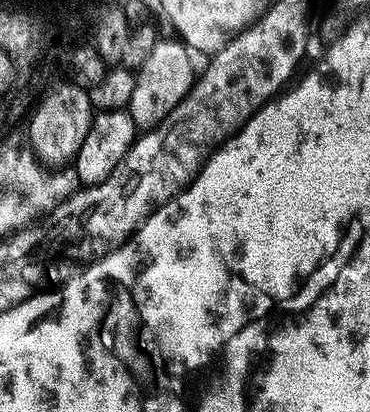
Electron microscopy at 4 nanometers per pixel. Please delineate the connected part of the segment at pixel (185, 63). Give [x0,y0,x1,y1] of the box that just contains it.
[126,39,198,132]

